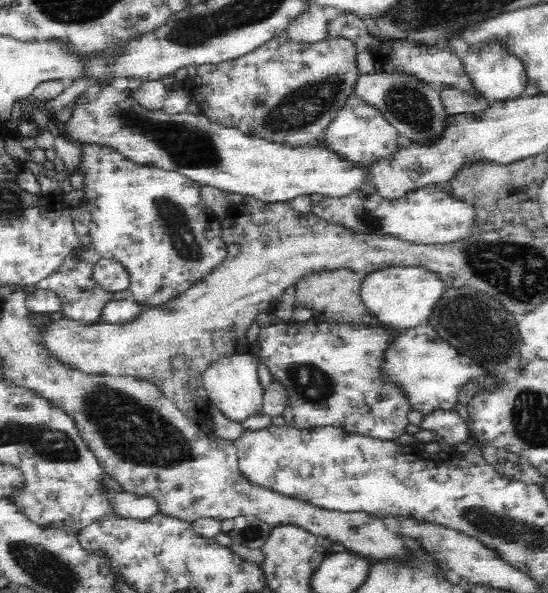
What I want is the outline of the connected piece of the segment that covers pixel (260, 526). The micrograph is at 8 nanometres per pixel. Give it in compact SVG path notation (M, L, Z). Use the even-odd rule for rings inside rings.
M241 515L232 519L222 521L221 528L231 537L232 542L247 546L247 548L263 548L263 544L267 542L271 530L275 525L267 524L261 519L253 515Z

